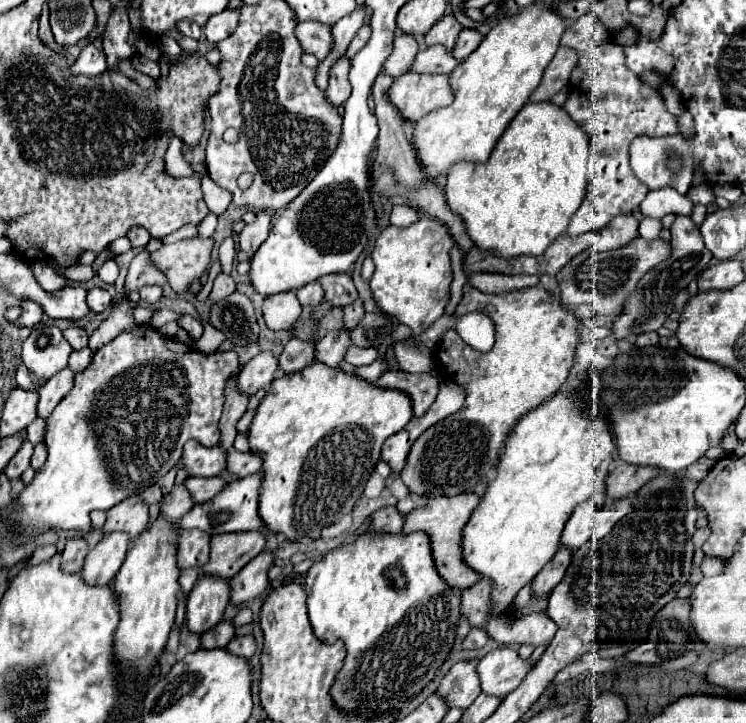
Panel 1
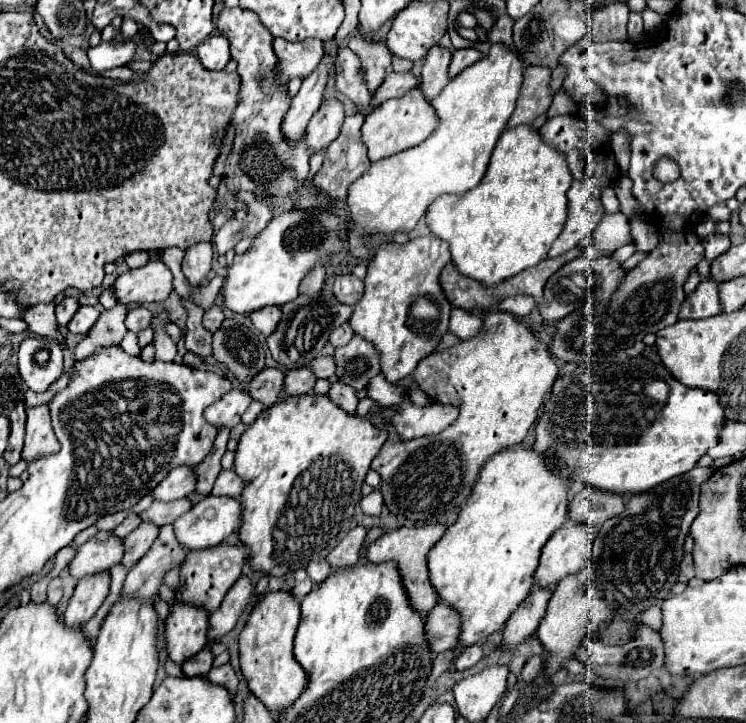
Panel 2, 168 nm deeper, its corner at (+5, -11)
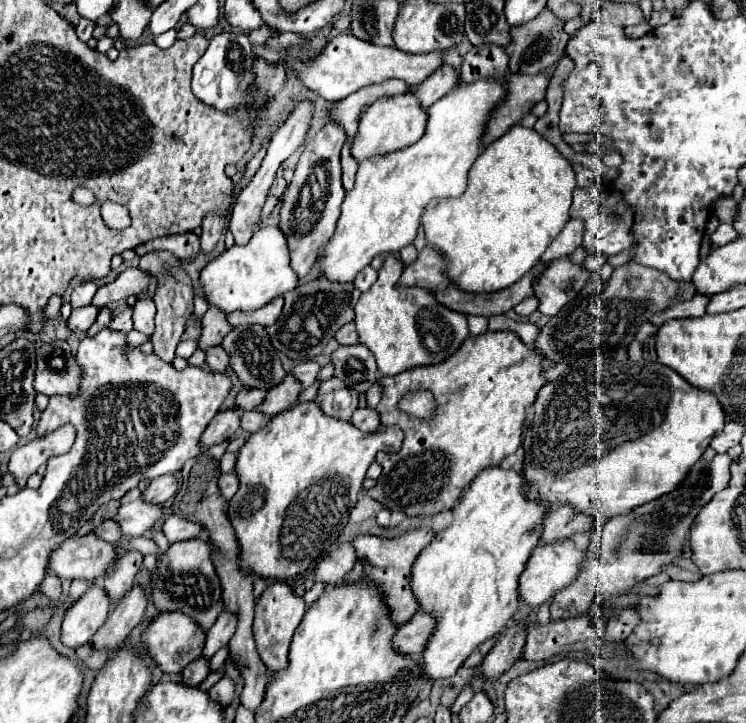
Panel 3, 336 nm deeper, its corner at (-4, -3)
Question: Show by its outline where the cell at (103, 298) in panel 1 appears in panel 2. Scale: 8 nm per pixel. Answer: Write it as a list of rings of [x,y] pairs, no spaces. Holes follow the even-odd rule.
[[[79,307],[79,311],[73,315],[73,319],[69,321],[69,325],[67,325],[67,329],[71,331],[71,333],[81,333],[81,335],[85,335],[91,327],[93,327],[93,323],[97,321],[97,317],[99,317],[99,311],[95,309],[95,307]]]

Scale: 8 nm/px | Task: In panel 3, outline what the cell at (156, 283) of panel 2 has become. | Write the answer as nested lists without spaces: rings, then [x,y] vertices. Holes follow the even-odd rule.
[[[126,267],[112,283],[108,283],[96,291],[92,305],[108,307],[130,295],[140,297],[142,293],[146,293],[150,279],[152,279],[152,275],[148,271],[142,271],[140,267]]]

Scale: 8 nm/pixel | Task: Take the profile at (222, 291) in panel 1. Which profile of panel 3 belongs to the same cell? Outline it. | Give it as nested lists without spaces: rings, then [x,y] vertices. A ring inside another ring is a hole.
[[[210,305],[210,309],[202,317],[202,335],[198,339],[198,347],[204,351],[204,347],[218,345],[230,331],[232,331],[232,325],[228,323],[226,313]]]

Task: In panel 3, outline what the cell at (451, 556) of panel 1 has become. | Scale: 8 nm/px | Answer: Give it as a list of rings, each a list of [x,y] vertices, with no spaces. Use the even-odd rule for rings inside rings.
[[[418,527],[418,529],[410,529],[402,535],[396,535],[392,539],[382,539],[376,535],[358,535],[354,539],[356,555],[366,561],[364,563],[366,579],[380,585],[380,591],[384,593],[386,603],[390,605],[392,619],[398,625],[408,623],[420,611],[418,599],[414,597],[412,587],[410,587],[410,575],[412,575],[412,565],[416,561],[416,555],[434,539],[434,535],[436,533],[430,527]]]

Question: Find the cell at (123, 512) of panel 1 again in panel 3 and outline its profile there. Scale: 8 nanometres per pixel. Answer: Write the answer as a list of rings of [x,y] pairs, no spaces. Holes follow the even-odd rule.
[[[96,533],[72,537],[50,557],[48,569],[60,579],[82,579],[94,583],[106,573],[106,567],[116,559],[112,543],[106,543]]]

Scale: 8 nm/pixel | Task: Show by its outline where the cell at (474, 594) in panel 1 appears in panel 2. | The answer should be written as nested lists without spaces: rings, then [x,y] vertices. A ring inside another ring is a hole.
[[[437,603],[437,607],[433,607],[433,611],[427,613],[425,639],[429,643],[432,660],[443,651],[457,647],[459,627],[461,627],[461,617],[457,615],[457,611],[449,609],[443,603]]]

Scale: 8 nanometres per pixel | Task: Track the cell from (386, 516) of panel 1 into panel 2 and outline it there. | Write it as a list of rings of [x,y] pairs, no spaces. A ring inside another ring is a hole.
[[[355,527],[351,529],[343,541],[325,557],[327,563],[333,569],[345,569],[345,567],[353,567],[359,563],[359,549],[363,545],[367,529],[365,527]]]

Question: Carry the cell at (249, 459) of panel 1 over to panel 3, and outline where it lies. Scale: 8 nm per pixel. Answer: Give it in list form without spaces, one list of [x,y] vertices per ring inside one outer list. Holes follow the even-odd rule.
[[[232,471],[232,473],[222,473],[222,477],[220,477],[220,491],[222,491],[222,497],[226,499],[226,501],[230,501],[232,497],[234,497],[234,493],[238,491],[238,485],[240,485],[240,481],[238,481],[238,475]]]

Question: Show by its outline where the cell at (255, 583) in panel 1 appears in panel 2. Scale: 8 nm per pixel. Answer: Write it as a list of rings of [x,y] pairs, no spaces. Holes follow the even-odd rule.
[[[247,577],[237,579],[237,583],[225,595],[221,607],[209,615],[211,617],[209,619],[209,635],[207,635],[209,645],[215,639],[227,635],[235,627],[239,615],[243,613],[247,601],[249,601],[249,595],[251,595],[251,581]]]

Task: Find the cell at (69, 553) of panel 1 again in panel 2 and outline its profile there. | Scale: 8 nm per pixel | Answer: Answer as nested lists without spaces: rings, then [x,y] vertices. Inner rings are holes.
[[[53,579],[49,583],[49,587],[47,587],[47,601],[51,605],[57,605],[59,599],[61,599],[61,595],[63,595],[63,591],[61,591],[61,579]]]

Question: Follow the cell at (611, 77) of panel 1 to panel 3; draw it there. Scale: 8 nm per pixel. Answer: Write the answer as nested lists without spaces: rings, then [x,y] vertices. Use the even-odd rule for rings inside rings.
[[[570,219],[566,227],[560,231],[560,235],[550,243],[550,247],[544,251],[542,261],[554,261],[564,255],[574,253],[574,249],[582,243],[584,235],[584,221],[582,219]]]

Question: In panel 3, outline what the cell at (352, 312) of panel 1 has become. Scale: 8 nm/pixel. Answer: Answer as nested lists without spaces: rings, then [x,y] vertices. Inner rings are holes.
[[[346,323],[344,327],[340,327],[338,333],[336,333],[336,341],[338,341],[340,345],[354,345],[354,343],[358,343],[356,325],[354,325],[354,323]]]

